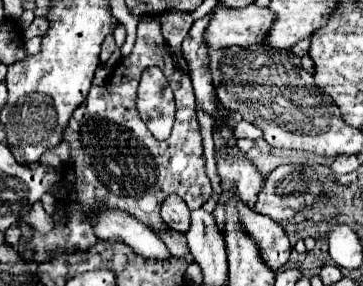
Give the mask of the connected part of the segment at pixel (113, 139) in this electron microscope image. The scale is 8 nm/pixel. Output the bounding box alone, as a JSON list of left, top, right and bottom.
[20,17,212,263]

